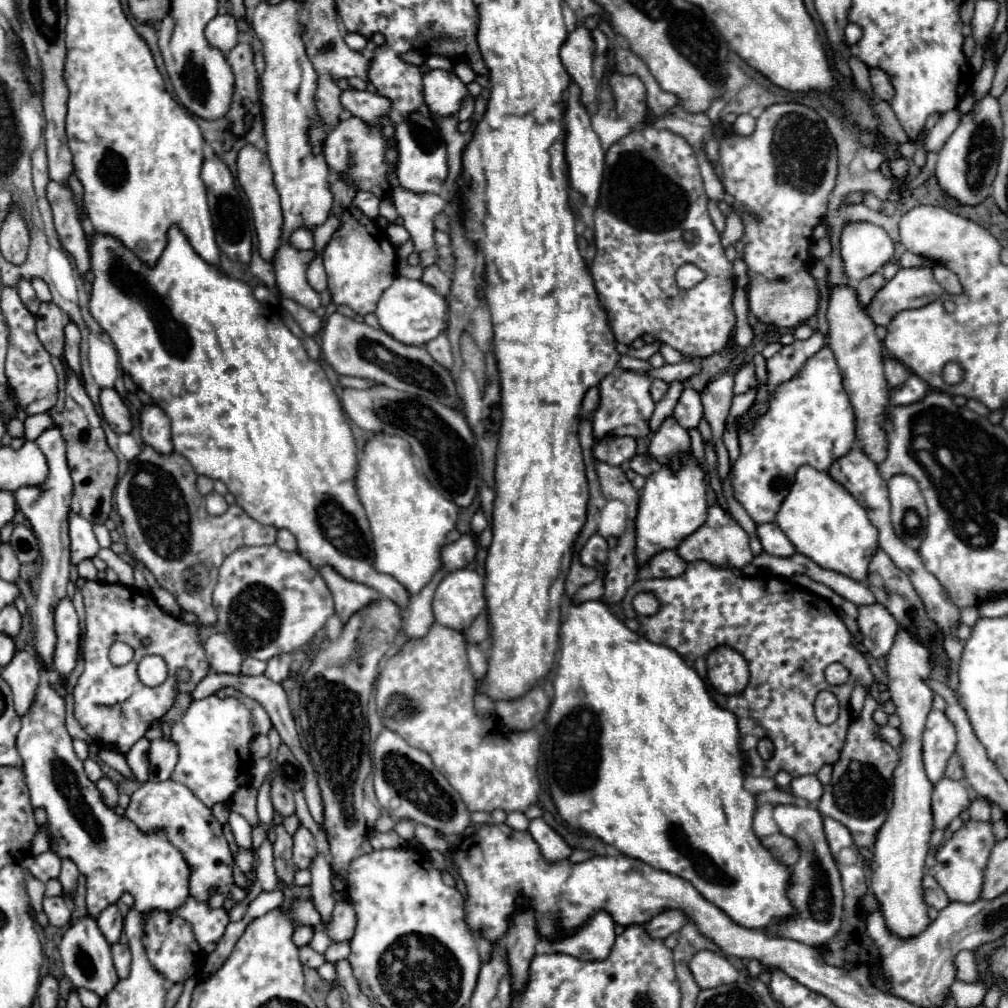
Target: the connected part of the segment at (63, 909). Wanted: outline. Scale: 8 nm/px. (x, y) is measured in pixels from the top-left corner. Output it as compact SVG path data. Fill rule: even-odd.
M57 896L57 898L43 898L43 912L47 914L51 926L65 928L71 922L71 908L61 896Z

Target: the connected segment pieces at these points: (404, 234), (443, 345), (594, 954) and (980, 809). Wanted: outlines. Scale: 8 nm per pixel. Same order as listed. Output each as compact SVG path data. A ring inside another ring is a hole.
M393 224L393 226L387 228L387 236L389 236L389 240L391 240L395 246L405 244L405 242L409 240L409 232L407 232L403 226L397 226L397 224Z
M445 334L437 336L435 340L431 340L427 344L427 352L439 362L439 364L445 364L445 368L451 368L453 366L453 358L451 358L451 346L449 346L449 340Z
M597 912L585 928L577 930L573 936L551 942L555 952L563 952L581 960L605 960L615 942L613 920L607 912Z
M977 798L971 802L971 806L969 806L969 818L971 820L989 822L989 816L991 816L991 808L989 808L989 802L985 798Z

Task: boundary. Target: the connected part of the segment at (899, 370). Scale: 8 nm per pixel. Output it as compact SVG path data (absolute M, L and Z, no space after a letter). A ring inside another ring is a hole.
M885 358L883 366L885 366L885 380L887 380L889 388L901 386L907 380L907 376L909 376L907 368L899 360L895 360L895 358Z

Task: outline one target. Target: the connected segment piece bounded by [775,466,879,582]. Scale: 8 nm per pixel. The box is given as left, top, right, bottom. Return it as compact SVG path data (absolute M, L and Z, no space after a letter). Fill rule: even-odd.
M801 466L777 520L785 536L795 544L797 552L809 556L821 568L829 568L851 576L853 580L867 578L867 566L877 552L877 528L871 524L865 508L827 472L811 466Z

